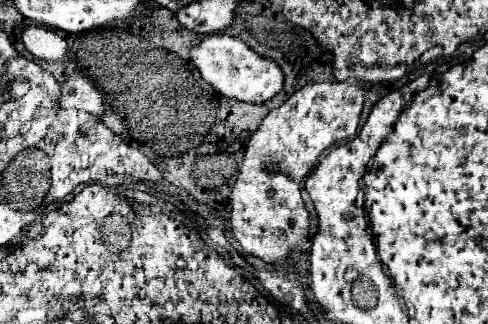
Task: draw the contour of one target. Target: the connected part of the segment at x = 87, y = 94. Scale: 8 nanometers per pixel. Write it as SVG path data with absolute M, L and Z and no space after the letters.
M71 73L67 81L61 87L61 107L69 109L83 109L87 113L93 113L95 117L103 115L103 99L101 93L93 87L91 81L81 77L79 73Z

